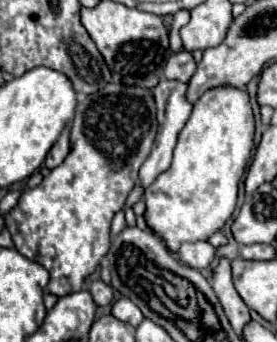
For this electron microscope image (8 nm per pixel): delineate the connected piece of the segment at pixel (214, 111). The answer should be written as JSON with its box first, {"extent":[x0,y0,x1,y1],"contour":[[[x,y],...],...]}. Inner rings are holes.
{"extent":[146,86,254,252],"contour":[[[234,86],[206,90],[194,104],[184,124],[174,160],[156,182],[146,188],[146,222],[176,252],[182,242],[206,240],[232,216],[238,198],[238,184],[254,148],[254,112],[248,92]]]}

